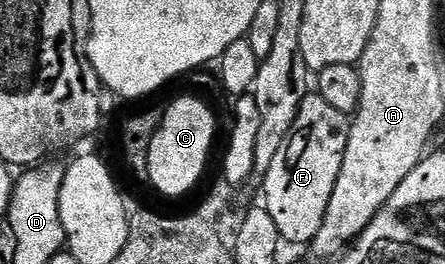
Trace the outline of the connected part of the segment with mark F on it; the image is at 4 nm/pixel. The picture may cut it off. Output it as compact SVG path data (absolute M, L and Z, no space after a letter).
M307 93L302 99L288 136L284 136L280 152L276 152L276 160L272 160L272 168L264 175L264 207L275 221L283 243L295 242L305 247L320 232L324 212L328 212L328 200L332 200L332 188L340 176L347 129L347 119L318 93Z

